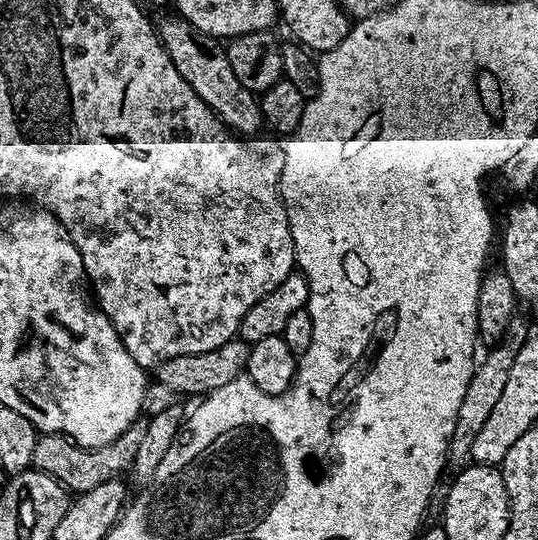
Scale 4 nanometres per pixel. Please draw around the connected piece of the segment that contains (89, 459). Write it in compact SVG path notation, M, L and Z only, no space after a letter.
M136 422L120 437L116 437L114 443L103 447L81 447L74 443L67 435L39 434L36 441L36 453L32 464L33 470L48 473L56 482L62 484L71 493L81 493L88 489L96 489L96 485L104 485L104 481L125 476L133 468L136 461L136 453L140 449L140 441L144 438L145 426Z

